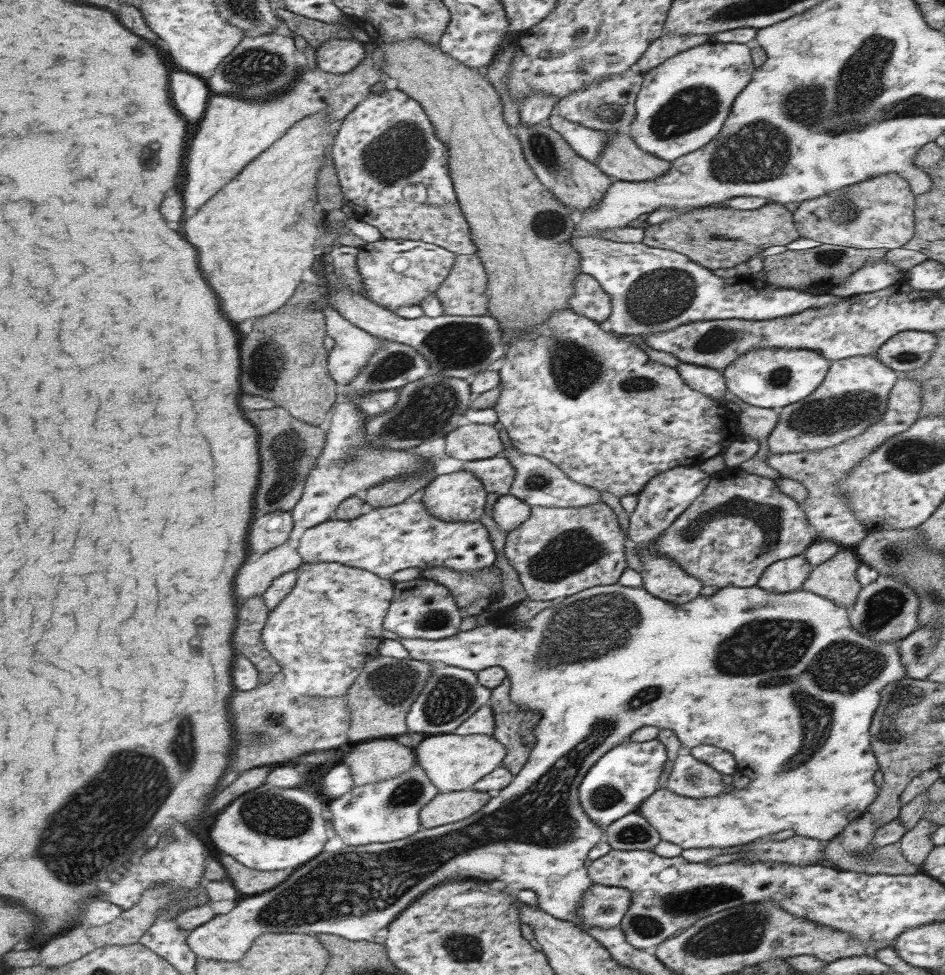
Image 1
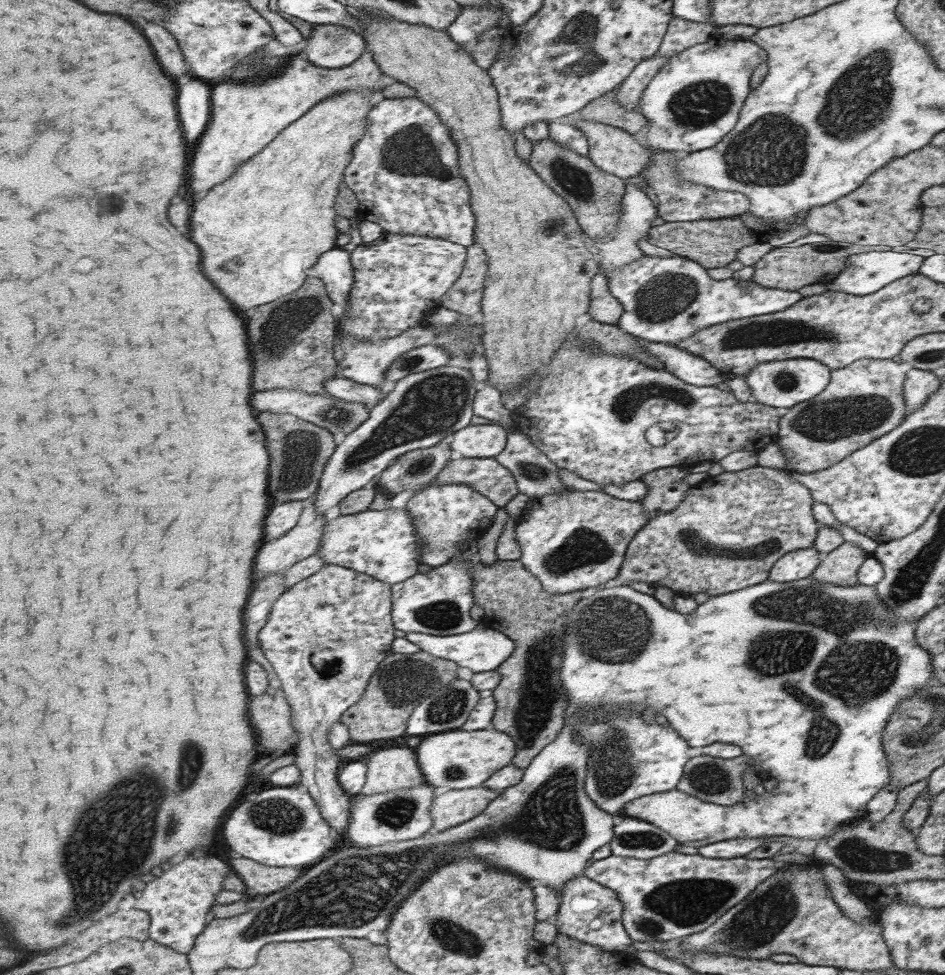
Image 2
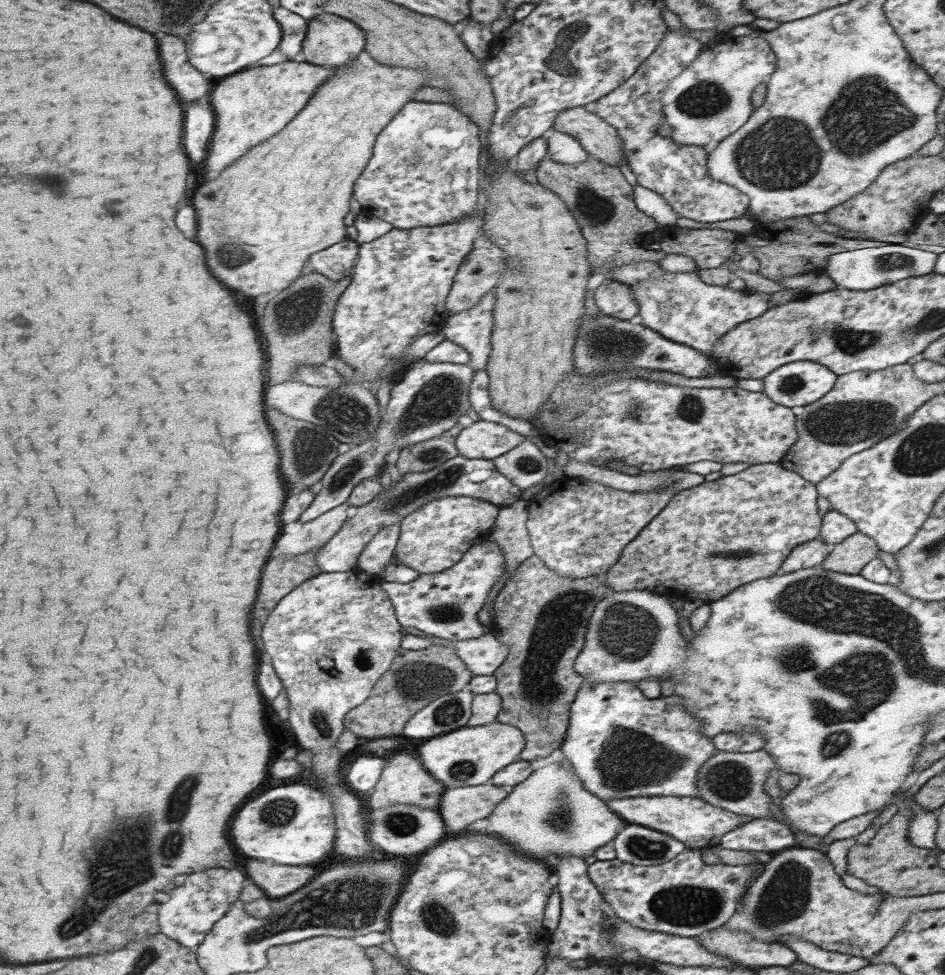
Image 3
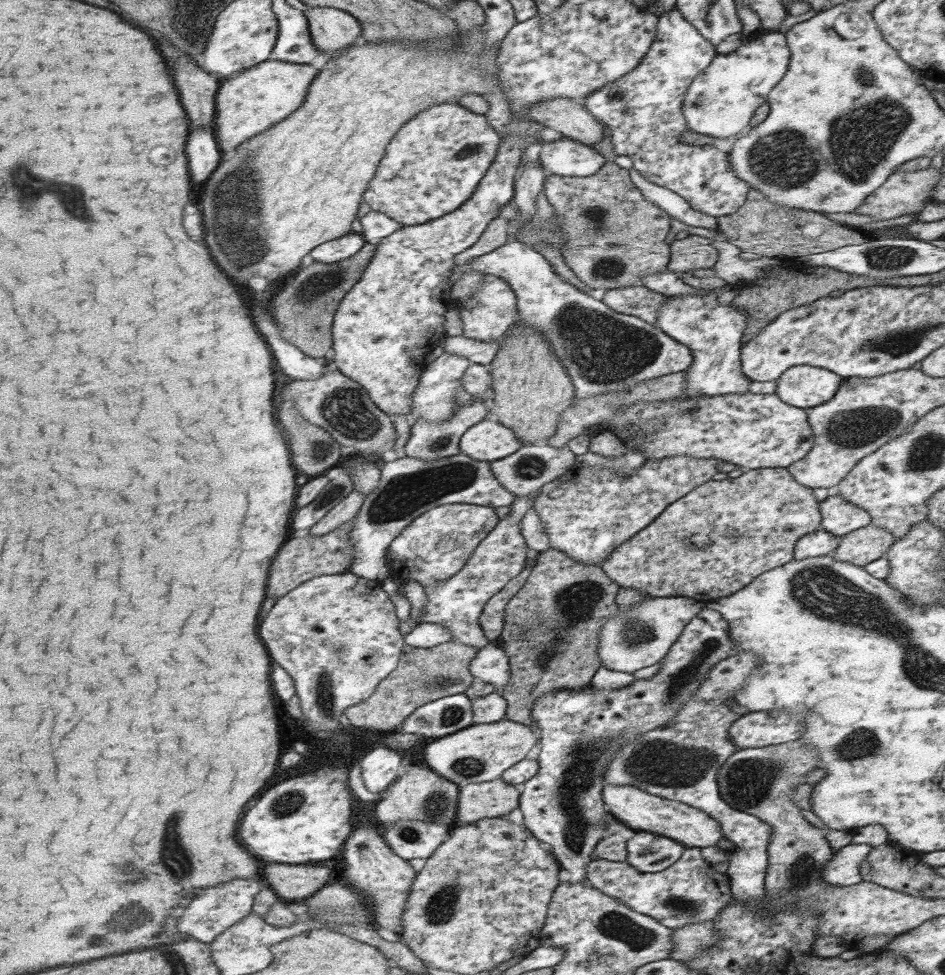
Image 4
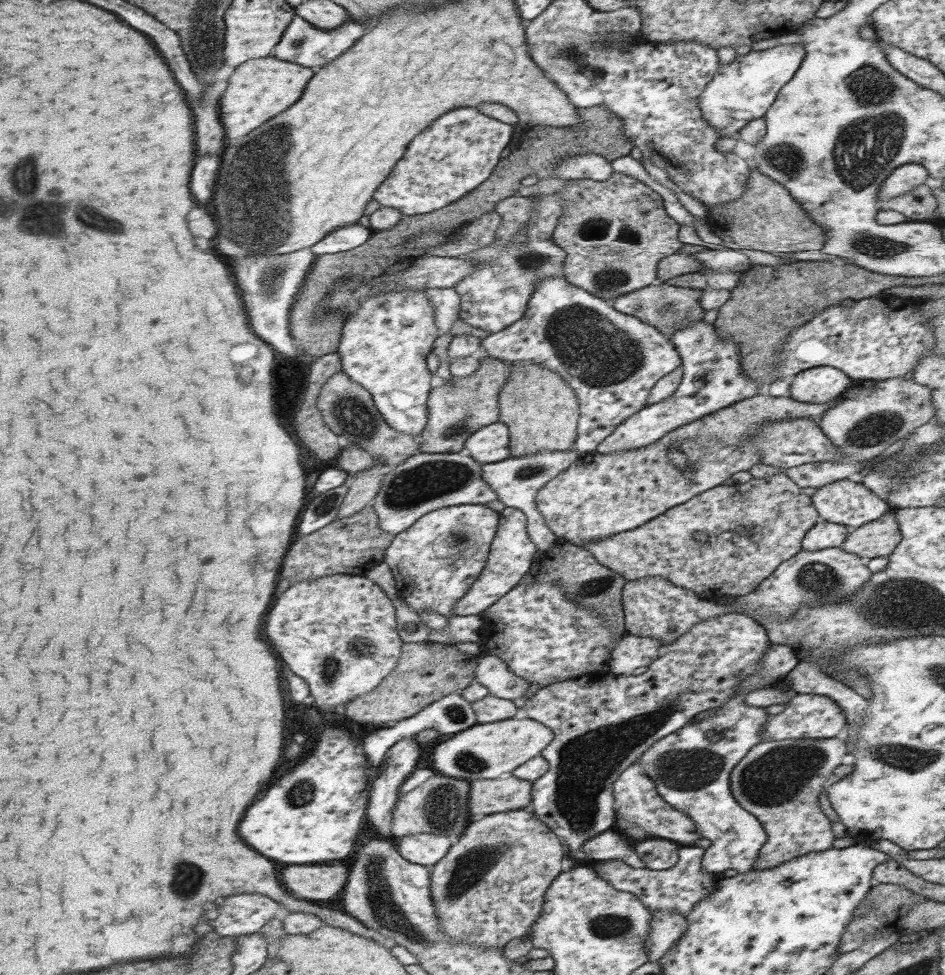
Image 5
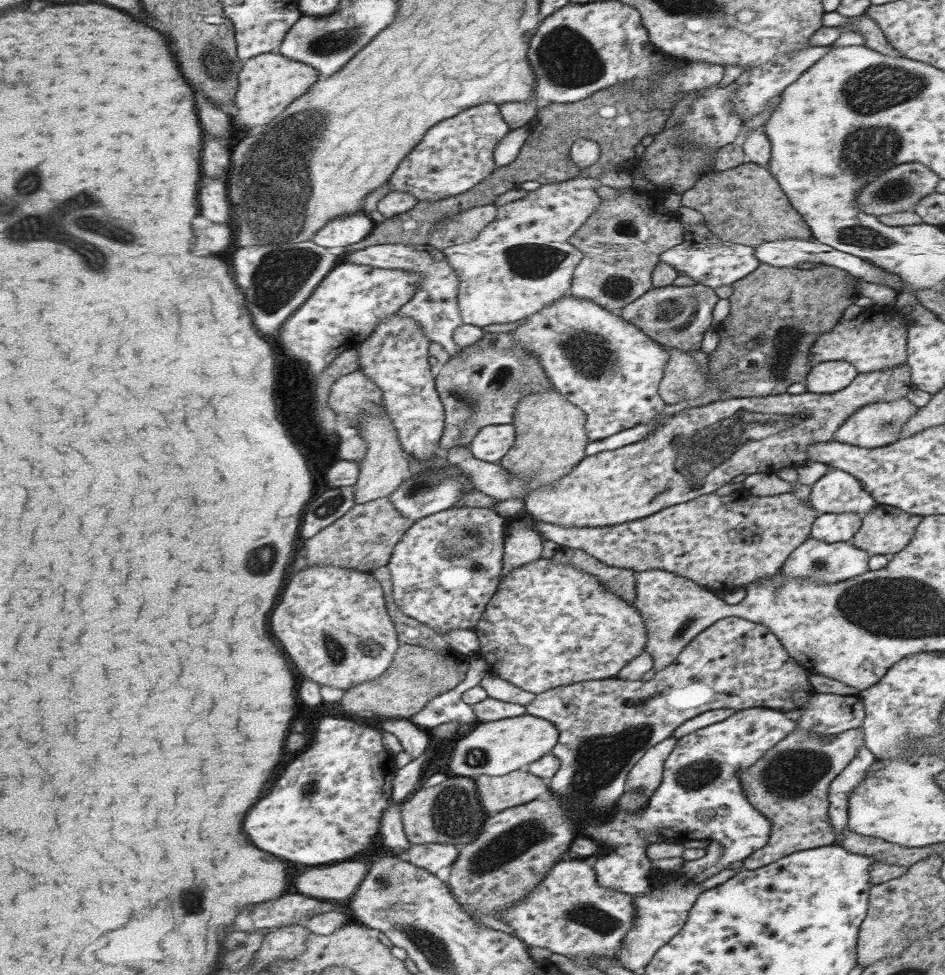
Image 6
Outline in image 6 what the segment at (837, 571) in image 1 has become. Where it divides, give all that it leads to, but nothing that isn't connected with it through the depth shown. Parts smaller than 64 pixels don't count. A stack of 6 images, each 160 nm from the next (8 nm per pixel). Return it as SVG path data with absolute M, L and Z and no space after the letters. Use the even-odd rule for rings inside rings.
M877 505L860 519L861 526L851 538L852 545L869 556L877 554L893 556L901 549L905 549L912 540L922 518L895 507Z

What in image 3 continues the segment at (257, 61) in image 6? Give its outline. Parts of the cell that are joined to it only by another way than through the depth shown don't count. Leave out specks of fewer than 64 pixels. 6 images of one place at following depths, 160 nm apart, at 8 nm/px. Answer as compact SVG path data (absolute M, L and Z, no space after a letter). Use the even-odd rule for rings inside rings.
M287 60L273 66L246 69L241 74L236 73L229 76L229 78L225 78L225 84L221 82L217 88L214 88L213 96L208 98L208 100L211 100L210 103L214 108L217 122L212 142L208 149L208 157L203 165L205 172L209 174L213 170L217 170L217 172L225 170L235 160L239 160L241 156L247 154L253 146L257 146L257 144L269 140L271 136L275 136L277 132L281 132L307 106L307 102L312 100L313 95L325 83L325 80L333 78L339 70L345 70L345 65L341 66L341 68L329 68L308 63L306 60L303 62Z

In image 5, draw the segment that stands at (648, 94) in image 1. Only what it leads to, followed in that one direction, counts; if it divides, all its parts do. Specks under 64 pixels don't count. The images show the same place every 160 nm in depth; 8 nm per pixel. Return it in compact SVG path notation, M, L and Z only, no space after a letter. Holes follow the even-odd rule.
M784 44L765 50L751 50L746 55L736 56L731 64L719 64L713 79L698 96L698 107L703 118L716 132L721 131L722 136L727 136L751 120L763 117L781 86L799 69L805 53L802 44Z

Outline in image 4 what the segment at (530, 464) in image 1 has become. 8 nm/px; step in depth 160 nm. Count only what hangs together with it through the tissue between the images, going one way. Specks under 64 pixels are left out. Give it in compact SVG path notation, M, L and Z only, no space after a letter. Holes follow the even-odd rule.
M544 443L534 445L523 445L516 453L509 457L491 461L488 465L493 477L497 479L499 485L513 493L513 496L527 496L535 493L537 489L543 487L546 483L561 477L569 468L574 466L574 455L566 446L562 448L551 448Z

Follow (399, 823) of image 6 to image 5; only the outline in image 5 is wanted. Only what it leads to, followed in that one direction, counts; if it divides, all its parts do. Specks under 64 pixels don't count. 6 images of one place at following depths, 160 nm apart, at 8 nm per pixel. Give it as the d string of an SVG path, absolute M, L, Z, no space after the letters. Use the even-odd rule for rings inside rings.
M415 737L403 739L395 743L383 758L383 763L381 763L380 767L384 770L372 783L372 793L368 806L370 822L376 827L381 838L394 838L392 828L394 809L401 795L399 793L399 786L415 770L417 764L419 764L419 758L421 758L421 744L415 740Z

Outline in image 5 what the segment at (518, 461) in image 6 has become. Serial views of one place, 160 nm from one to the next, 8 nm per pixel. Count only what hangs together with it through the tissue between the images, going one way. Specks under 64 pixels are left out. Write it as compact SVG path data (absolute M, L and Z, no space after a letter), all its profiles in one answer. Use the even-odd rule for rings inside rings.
M511 362L512 371L508 375L505 388L501 390L501 406L503 422L508 426L511 443L511 457L525 457L533 452L569 451L575 446L577 429L579 428L580 401L575 390L563 381L559 374L543 368L540 364Z

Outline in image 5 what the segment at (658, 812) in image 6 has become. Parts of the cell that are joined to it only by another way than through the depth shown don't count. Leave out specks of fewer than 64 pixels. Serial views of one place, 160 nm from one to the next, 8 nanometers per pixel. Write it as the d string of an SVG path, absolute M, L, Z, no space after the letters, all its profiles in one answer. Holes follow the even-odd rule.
M771 644L761 658L756 672L742 678L737 684L736 694L722 704L713 717L702 721L689 721L675 733L667 734L653 743L633 763L639 763L654 782L659 795L669 806L684 811L695 822L695 827L711 844L705 849L705 873L721 874L723 870L737 870L738 873L752 871L757 864L759 850L768 841L763 824L749 811L737 804L729 788L729 773L747 751L763 741L765 721L768 714L765 707L745 704L744 698L750 691L757 691L775 680L783 680L798 663L792 647Z

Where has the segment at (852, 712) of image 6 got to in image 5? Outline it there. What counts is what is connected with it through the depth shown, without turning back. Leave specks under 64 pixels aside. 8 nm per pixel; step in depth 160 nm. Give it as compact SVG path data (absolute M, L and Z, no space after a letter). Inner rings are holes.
M796 694L785 704L781 713L768 715L764 724L763 740L780 741L785 739L826 739L837 737L848 723L848 717L842 708L827 696L817 694Z

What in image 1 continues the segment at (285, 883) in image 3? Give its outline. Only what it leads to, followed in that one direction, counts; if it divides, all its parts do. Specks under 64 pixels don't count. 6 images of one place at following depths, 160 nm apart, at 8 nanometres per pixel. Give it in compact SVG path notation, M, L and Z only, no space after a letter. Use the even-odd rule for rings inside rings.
M223 856L221 862L228 870L230 882L236 886L238 891L241 890L241 894L250 896L273 890L279 884L283 884L293 873L289 870L251 870L231 856Z

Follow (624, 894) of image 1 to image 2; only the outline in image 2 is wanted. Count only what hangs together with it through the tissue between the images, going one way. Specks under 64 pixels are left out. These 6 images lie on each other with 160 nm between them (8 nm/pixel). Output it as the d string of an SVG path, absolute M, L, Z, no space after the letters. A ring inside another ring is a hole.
M582 874L573 877L561 888L559 899L557 920L555 920L557 933L565 934L569 939L588 943L609 953L625 952L626 946L632 942L624 931L623 915L625 914L621 900L617 899L612 890L601 886L601 883L593 882L593 879Z

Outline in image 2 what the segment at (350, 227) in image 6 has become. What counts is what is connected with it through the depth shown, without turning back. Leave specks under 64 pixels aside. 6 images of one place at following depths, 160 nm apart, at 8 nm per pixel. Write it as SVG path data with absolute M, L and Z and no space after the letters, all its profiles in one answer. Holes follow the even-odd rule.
M337 247L320 256L319 262L314 266L318 277L325 281L330 297L343 306L343 317L348 315L351 289L354 283L354 266L352 253L343 247Z

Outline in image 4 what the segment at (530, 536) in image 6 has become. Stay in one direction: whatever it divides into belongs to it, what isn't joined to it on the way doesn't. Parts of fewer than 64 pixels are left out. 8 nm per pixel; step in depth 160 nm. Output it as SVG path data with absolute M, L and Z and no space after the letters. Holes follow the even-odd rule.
M539 489L527 496L515 497L509 506L509 514L500 519L496 528L476 546L476 551L468 561L465 561L464 568L459 573L455 573L447 580L425 586L429 602L422 616L424 622L421 623L443 625L443 628L452 634L453 641L465 643L476 649L488 643L479 626L478 618L486 601L522 571L526 544L520 533L520 520L525 511L531 508L538 492Z

